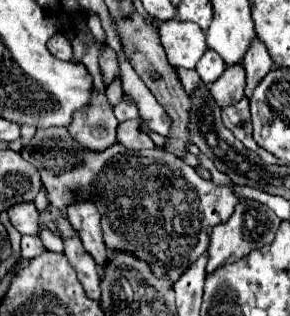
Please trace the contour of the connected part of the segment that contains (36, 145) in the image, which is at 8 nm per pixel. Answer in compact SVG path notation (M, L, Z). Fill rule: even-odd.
M47 128L37 130L35 136L25 144L21 156L31 162L43 180L43 186L47 190L49 206L59 210L61 214L67 212L67 208L81 200L95 202L99 214L101 214L101 230L103 230L103 242L107 250L111 252L129 252L135 254L135 258L143 258L149 262L155 276L167 274L171 284L179 280L179 274L195 262L201 254L207 250L207 232L213 230L213 226L223 224L231 218L235 206L241 202L231 186L219 186L213 180L201 178L195 168L179 160L177 156L163 152L163 150L127 150L125 146L113 144L107 150L87 150L85 146L79 146L67 128Z

